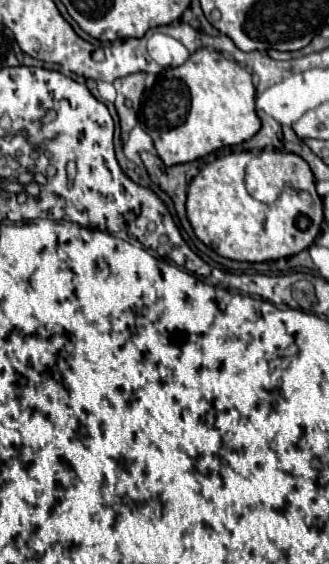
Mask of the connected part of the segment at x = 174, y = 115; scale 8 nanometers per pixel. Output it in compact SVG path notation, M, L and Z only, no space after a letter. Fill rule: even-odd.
M201 48L193 52L183 66L163 70L157 76L155 84L143 94L139 118L145 124L145 132L153 138L157 154L165 162L165 166L193 162L223 146L241 144L259 132L261 120L255 112L255 94L257 92L253 86L253 78L245 68L241 68L235 60L227 60L215 50Z

